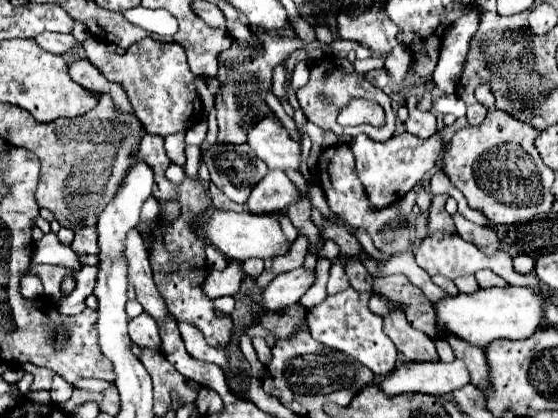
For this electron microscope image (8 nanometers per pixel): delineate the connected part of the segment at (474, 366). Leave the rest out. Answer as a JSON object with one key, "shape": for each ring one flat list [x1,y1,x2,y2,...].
{"shape":[[451,335,451,339,447,339,447,343,451,345,453,353,457,359,467,363,467,369,471,371,471,383,479,389,489,387,487,381,487,361,483,355,481,347,471,347,471,343,463,343,463,339,455,339,455,335]]}

